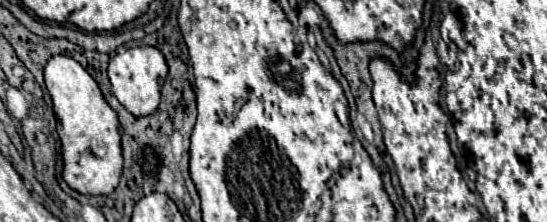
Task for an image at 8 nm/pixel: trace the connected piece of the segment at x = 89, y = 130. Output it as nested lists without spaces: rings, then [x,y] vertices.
[[[54,55],[44,67],[62,141],[64,181],[82,195],[110,195],[122,175],[122,129],[118,115],[102,97],[94,77],[72,57]]]

